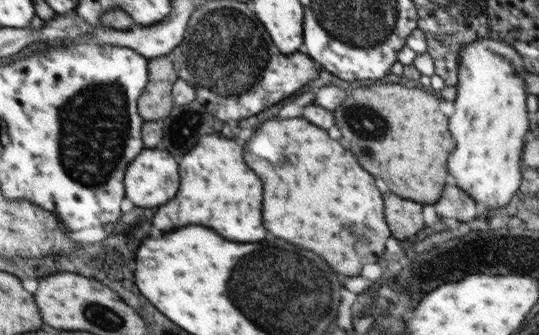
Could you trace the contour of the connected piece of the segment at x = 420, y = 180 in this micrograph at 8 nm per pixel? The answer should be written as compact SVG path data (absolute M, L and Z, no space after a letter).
M385 83L351 89L343 101L332 111L333 117L343 139L351 143L351 151L361 167L375 179L383 179L387 189L403 199L417 203L437 201L447 179L445 163L455 147L445 123L447 117L439 111L440 99L427 91L407 88L403 83Z

